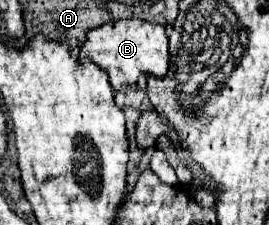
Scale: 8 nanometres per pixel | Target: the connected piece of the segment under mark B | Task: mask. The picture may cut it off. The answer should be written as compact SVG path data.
M140 19L112 21L88 33L86 43L80 49L80 63L92 61L110 75L114 91L128 89L140 83L142 75L164 79L168 73L168 37L162 25L146 23Z

